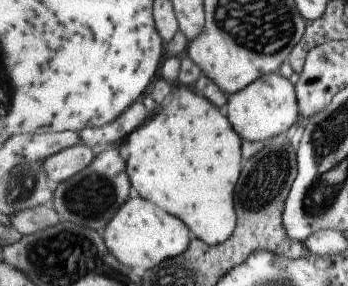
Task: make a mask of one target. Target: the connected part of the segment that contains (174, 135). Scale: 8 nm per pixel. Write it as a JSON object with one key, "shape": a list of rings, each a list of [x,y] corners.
{"shape":[[[175,85],[174,94],[162,110],[149,122],[139,126],[126,138],[127,173],[131,183],[144,198],[156,202],[159,207],[170,211],[188,222],[190,230],[210,246],[226,242],[235,232],[239,216],[236,214],[234,190],[242,170],[242,142],[230,119],[215,103],[190,87]]]}

